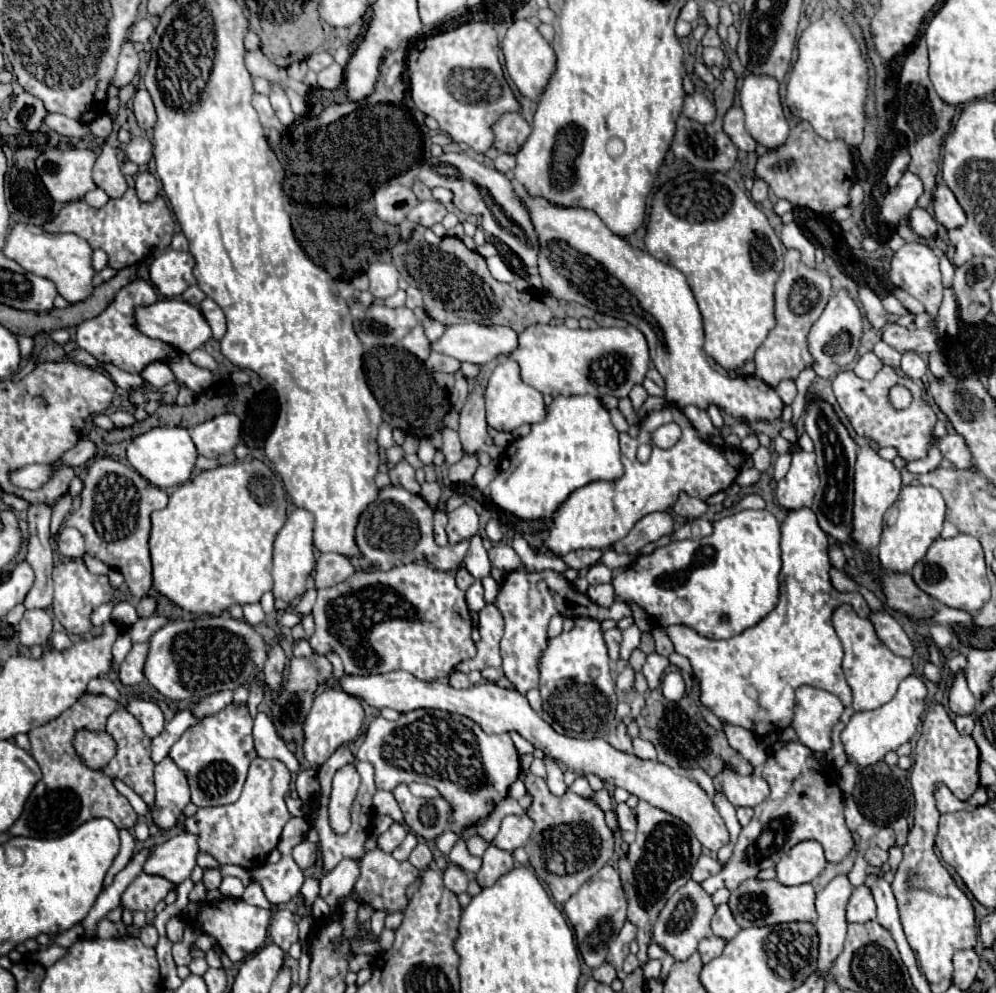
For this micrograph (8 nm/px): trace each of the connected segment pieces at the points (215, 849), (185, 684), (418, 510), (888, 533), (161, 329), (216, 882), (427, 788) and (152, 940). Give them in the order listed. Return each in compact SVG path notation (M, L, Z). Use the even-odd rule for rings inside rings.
M257 757L249 767L241 797L235 803L221 807L201 807L193 817L187 817L183 821L183 827L187 833L197 835L199 849L215 857L219 863L239 865L243 869L261 867L267 861L269 853L277 847L283 825L291 817L285 805L289 781L291 773L285 763Z
M225 615L197 617L193 621L175 619L151 635L143 675L149 685L171 701L197 701L255 681L257 673L263 671L265 657L267 643L247 621Z
M389 487L381 489L377 501L371 503L361 515L357 525L357 545L363 551L363 557L351 559L357 571L375 571L371 563L379 563L383 571L389 571L397 565L405 565L411 561L427 561L435 569L455 571L469 549L469 539L447 547L435 545L431 507L419 495L409 493L403 487Z
M905 485L897 501L885 513L885 525L879 545L881 567L893 573L909 573L921 561L929 545L939 537L943 527L943 497L937 489L925 485Z
M161 299L155 305L139 307L135 317L137 317L137 327L143 335L153 337L153 339L161 339L173 347L179 347L183 353L191 353L193 349L201 347L211 337L211 327L205 321L201 309L195 305L189 305L187 301Z
M207 869L205 875L203 875L203 883L205 887L211 891L211 889L219 889L221 885L221 873L217 869Z
M411 783L409 789L411 789L411 793L415 797L427 797L427 799L429 797L439 797L439 791L435 787L431 787L431 785L425 785L425 783Z
M145 925L139 933L139 939L143 941L143 945L149 945L149 947L155 947L157 945L157 931L153 925Z

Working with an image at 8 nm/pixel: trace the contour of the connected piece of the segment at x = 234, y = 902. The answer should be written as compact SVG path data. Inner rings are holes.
M223 897L217 901L205 901L197 913L197 921L193 921L193 927L215 937L219 947L223 949L223 953L233 961L239 963L243 961L247 955L255 953L259 947L265 945L267 939L267 925L271 921L271 911L269 909L259 909L253 907L249 903L245 903L243 899L235 899L235 897Z

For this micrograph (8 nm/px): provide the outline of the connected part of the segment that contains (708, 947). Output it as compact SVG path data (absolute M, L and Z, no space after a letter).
M709 937L709 939L703 939L701 943L699 943L699 953L701 953L701 961L703 963L709 963L711 959L715 959L715 957L719 957L721 953L723 953L723 947L725 947L725 941L723 939L719 939L719 937Z

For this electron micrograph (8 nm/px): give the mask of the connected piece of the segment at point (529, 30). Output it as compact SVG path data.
M517 19L507 29L507 35L503 39L503 53L505 53L505 65L509 71L509 77L515 81L521 95L525 95L527 99L537 99L543 93L555 69L555 53L551 45L541 37L537 27L529 19Z

